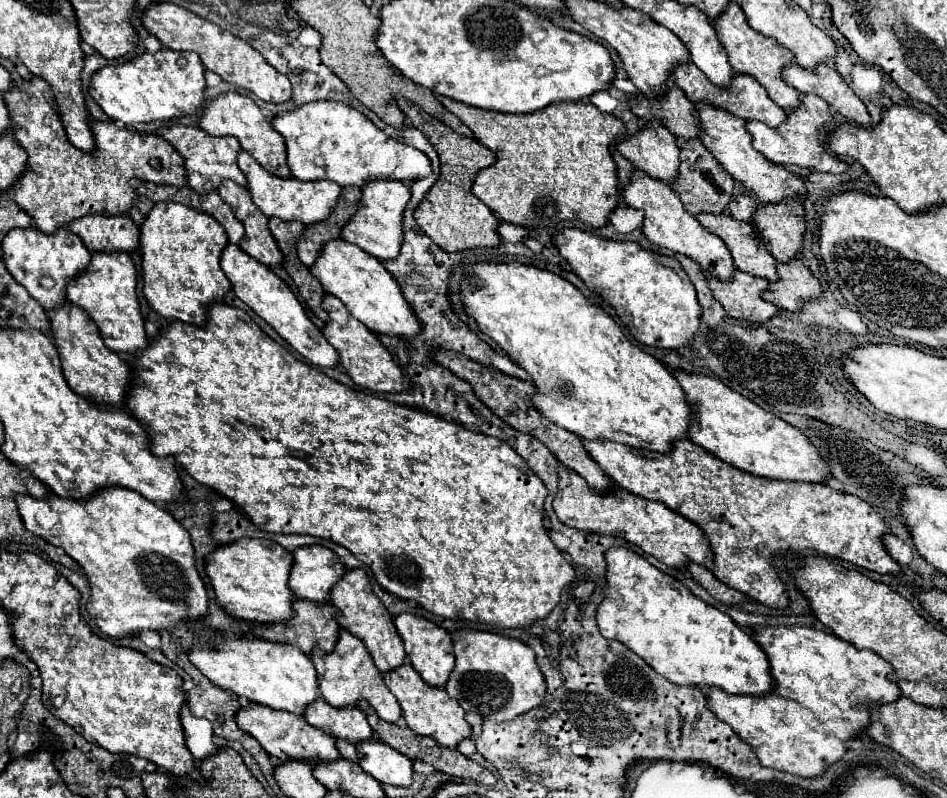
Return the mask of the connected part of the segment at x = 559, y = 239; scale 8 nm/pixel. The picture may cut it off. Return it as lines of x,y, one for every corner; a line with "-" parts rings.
564,229
560,235
554,237
554,243
560,251
560,255
570,263
572,271
594,291
600,293
614,309
620,321
628,327
632,337
644,345
660,347
660,349
680,349
692,343
694,335
700,329
700,317
702,307
696,299
696,289
690,283
686,271
680,267
680,263
674,257
652,253
642,249
638,243
630,241
610,241
602,239
594,233
580,231
580,229

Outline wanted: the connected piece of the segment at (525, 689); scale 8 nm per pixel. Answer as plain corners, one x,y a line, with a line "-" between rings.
464,629
454,639
454,655
456,667
446,683
446,691
466,713
502,723
512,721
544,701
546,681
536,665
534,651
522,641
490,631

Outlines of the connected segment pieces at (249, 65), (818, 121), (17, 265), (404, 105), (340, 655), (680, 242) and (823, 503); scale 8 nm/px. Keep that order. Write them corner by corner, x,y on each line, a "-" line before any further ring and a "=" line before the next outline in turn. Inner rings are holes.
158,3
144,11
142,23
146,29
160,39
160,43
172,51
194,51
200,55
206,69
218,73
224,81
252,91
256,97
272,103
284,103
292,97
292,83
286,75
278,73
254,47
250,47
240,37
220,29
214,23
208,23
206,19
198,17
196,13
170,5
170,3
=
802,95
802,105
794,111
788,111
786,123
782,123
778,129
770,129
766,123
758,123
758,121
746,123
746,129
754,139
754,149
760,151
772,163
796,165
796,167
804,167
810,171
824,171
824,173
844,173
848,171
850,165
830,155
826,151
824,137
820,135
828,129
830,121
832,121
830,107
824,99
820,99
818,95
=
30,227
6,233
2,241
2,259
10,275
28,289
30,297
34,297
46,311
52,311
66,301
68,285
74,281
74,277
78,277
78,273
82,273
82,269
90,265
92,255
82,239
66,227
58,229
54,235
46,235
36,227
-
42,281
50,281
50,285
46,287
=
398,99
398,105
406,115
408,123
418,131
422,131
434,145
436,153
440,155
440,179
434,183
434,189
430,189
430,193
426,195
424,199
426,203
422,201
422,205
414,211
416,223
444,251
464,251
464,249
500,245
500,235
498,235
500,219
488,207
484,207
484,203
478,201
478,197
474,197
470,189
476,179
476,173
494,165
496,155
478,139
468,139
452,131
436,117
430,117
428,113
424,113
412,101
=
342,629
340,639
338,639
332,653
324,653
322,649
314,649
310,659
312,659
312,663
316,665
316,671
318,671
320,693
332,707
336,707
336,709
356,707
358,701
364,699
376,709
380,719
384,719
388,723
398,723
402,719
402,709
400,709
396,697
386,689
382,673
378,673
376,665
372,663
372,657
368,653
368,649
350,631
=
634,171
632,181
626,185
622,195
630,207
644,211
642,231
650,239
650,243
694,259
702,267
702,271
710,277
716,277
720,281
730,281
734,277
736,267
732,263
730,249
724,245
724,241
720,237
714,237
712,233
708,233
692,213
686,213
682,201
674,195
670,185
666,185
658,179
652,179
642,171
=
582,439
582,443
620,487
638,497
660,501
702,527
716,559
712,573
722,583
768,607
786,609
790,603
786,585
774,567
774,557
782,551
814,551
868,571
902,573
900,563
890,557
884,545
884,535
890,533
886,521
854,495
834,491
828,485
760,479
724,463
690,439
676,441
668,455
612,441

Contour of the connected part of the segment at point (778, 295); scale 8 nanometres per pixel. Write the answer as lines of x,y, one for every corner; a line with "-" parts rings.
794,259
792,263
778,263
776,269
780,281
770,283
768,293
764,293
766,301
786,311
800,311
802,303
806,303
808,299
822,297
824,289
820,281
800,259

